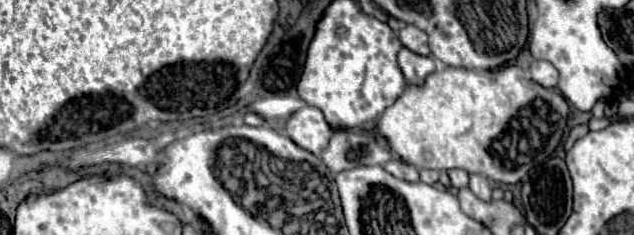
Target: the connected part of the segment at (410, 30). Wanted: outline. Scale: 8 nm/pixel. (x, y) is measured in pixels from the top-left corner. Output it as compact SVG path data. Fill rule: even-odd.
M404 26L404 28L398 32L398 38L400 38L400 42L402 42L408 50L412 50L412 52L416 52L416 54L420 54L420 56L430 56L428 38L426 38L426 34L424 34L420 28L416 28L416 26Z

